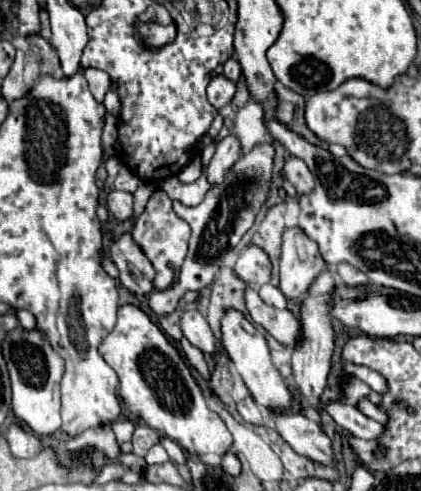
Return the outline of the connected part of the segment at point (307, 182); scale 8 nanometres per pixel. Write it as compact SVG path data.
M286 157L286 163L284 163L284 177L296 187L296 191L302 195L302 193L310 193L312 191L312 185L314 185L314 177L310 173L310 169L306 167L306 163L298 157Z

